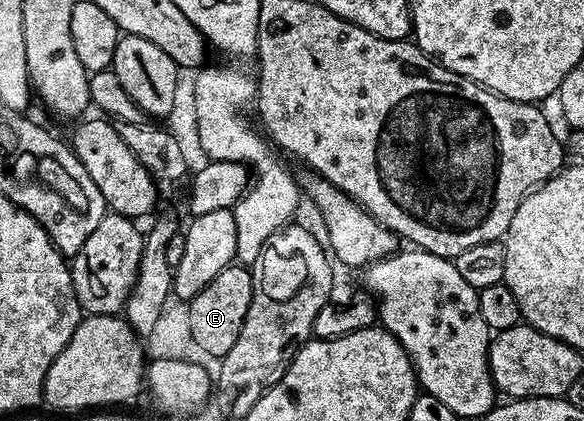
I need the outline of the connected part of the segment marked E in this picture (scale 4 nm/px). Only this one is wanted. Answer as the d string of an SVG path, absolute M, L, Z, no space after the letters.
M231 264L204 288L195 298L189 299L191 332L195 344L210 352L212 356L221 358L236 344L236 336L244 324L244 316L248 316L250 302L254 298L254 279L251 271L242 264Z

